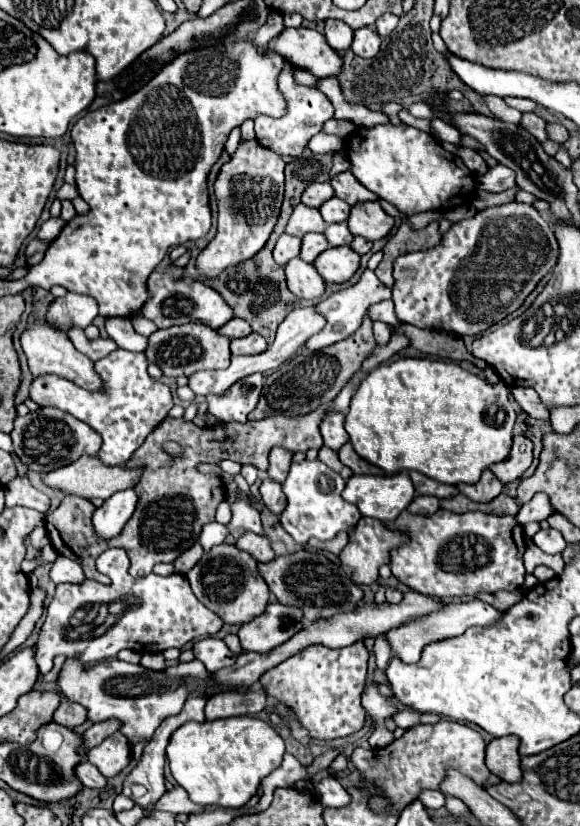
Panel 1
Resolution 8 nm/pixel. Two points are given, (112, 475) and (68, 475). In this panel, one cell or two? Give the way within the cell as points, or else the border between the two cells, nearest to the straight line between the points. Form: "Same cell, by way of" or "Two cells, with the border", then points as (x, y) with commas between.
Same cell, by way of (90, 478)

